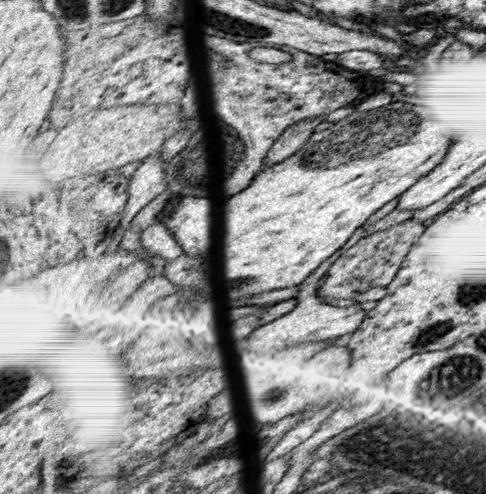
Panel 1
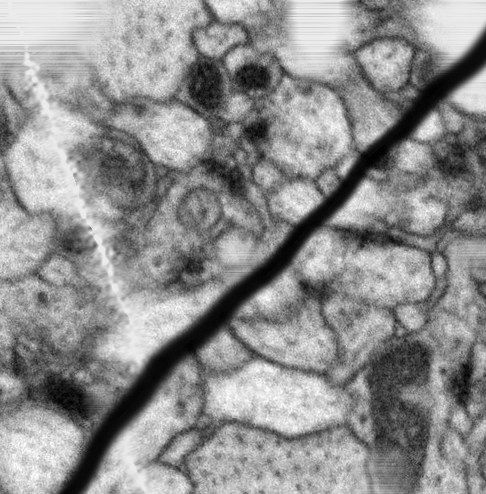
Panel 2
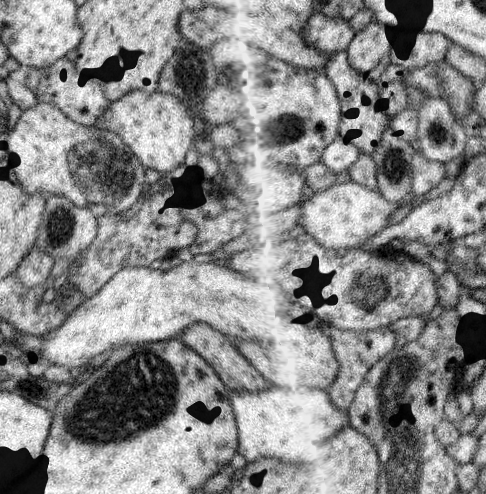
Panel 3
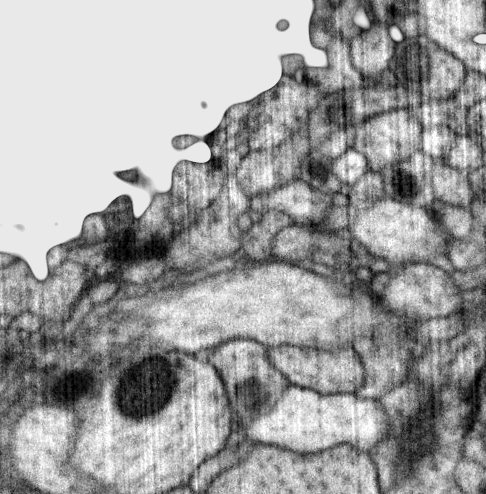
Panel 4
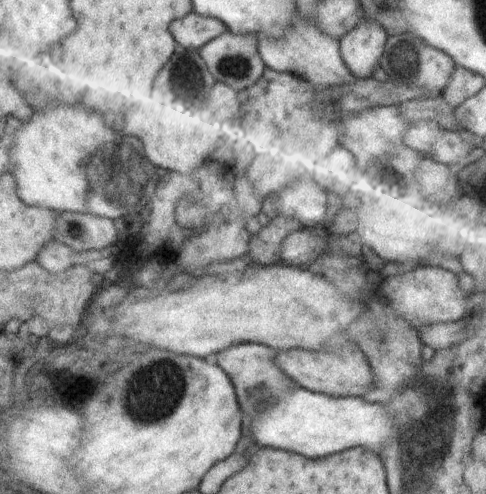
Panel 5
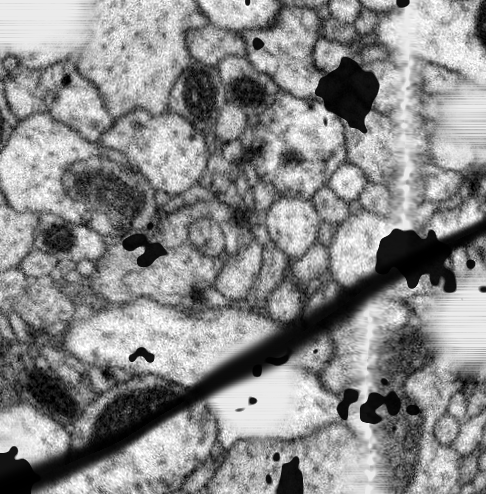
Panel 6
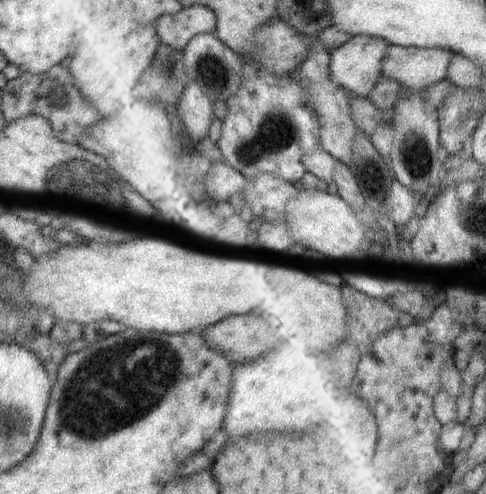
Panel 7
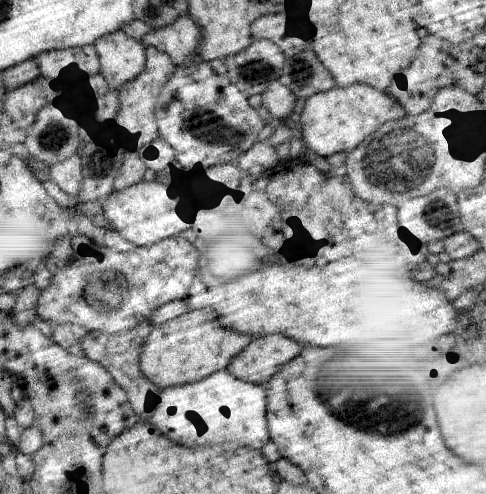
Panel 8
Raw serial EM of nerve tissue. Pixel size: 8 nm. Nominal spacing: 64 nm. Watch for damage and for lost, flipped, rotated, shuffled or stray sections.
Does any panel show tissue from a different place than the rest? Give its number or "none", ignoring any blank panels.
1

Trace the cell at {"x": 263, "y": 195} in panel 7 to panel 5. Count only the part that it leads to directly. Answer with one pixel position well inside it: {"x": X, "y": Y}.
{"x": 304, "y": 201}

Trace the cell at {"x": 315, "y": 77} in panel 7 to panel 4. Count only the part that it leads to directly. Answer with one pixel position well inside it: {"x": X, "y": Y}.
{"x": 393, "y": 137}

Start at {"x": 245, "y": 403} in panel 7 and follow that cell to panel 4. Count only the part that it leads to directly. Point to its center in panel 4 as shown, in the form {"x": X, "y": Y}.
{"x": 302, "y": 421}

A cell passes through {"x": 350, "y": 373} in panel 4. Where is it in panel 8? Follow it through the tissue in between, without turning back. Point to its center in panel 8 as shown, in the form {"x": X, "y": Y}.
{"x": 175, "y": 354}

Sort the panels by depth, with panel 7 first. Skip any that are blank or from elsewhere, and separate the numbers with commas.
7, 8, 3, 6, 2, 5, 4

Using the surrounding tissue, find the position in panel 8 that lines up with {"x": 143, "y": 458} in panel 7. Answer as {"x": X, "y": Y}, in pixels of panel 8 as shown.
{"x": 342, "y": 460}

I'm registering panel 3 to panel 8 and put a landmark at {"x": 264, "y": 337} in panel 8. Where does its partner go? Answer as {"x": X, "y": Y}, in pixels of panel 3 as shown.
{"x": 208, "y": 327}

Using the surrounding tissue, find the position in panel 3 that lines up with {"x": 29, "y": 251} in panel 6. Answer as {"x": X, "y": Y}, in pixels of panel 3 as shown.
{"x": 34, "y": 254}

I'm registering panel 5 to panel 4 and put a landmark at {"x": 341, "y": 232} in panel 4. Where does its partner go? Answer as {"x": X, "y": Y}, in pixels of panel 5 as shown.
{"x": 351, "y": 236}

